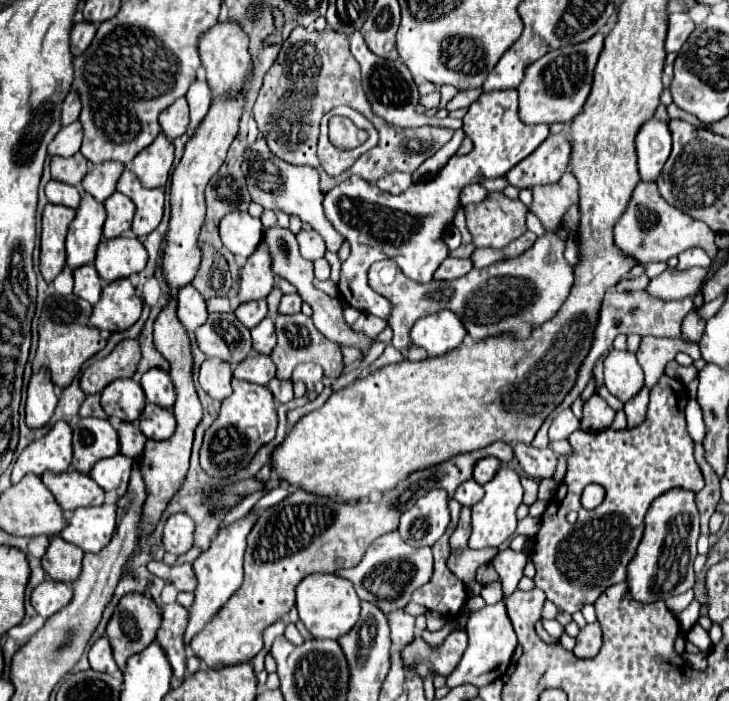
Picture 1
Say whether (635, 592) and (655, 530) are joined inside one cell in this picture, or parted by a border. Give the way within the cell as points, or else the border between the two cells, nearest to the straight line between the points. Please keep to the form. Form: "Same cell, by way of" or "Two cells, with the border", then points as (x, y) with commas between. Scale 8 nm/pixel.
Same cell, by way of (635, 591)

